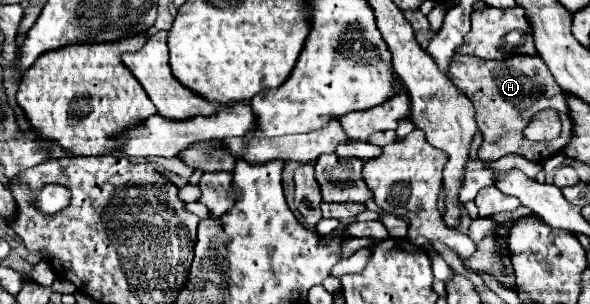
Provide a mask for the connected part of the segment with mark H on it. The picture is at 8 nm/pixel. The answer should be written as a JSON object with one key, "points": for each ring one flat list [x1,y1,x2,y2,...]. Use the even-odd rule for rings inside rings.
{"points":[[455,54,449,62,449,78,475,106,477,128,483,134,483,144,477,150,479,160,499,160,507,154,519,154,533,162,545,162,557,154,571,140,573,122,569,120,567,100,561,88,553,80,547,64,539,56,509,56,507,60,481,60,473,56],[543,108,555,108,561,118,561,134,551,142,531,142,523,136,523,130,531,122,531,116]]}

